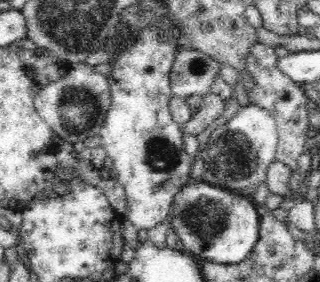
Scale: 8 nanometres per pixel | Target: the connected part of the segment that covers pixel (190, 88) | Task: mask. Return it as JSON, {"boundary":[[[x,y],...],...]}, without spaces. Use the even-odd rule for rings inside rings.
{"boundary":[[[196,51],[178,53],[170,74],[172,96],[187,99],[189,96],[205,96],[220,71],[222,64],[217,64],[209,56]]]}

